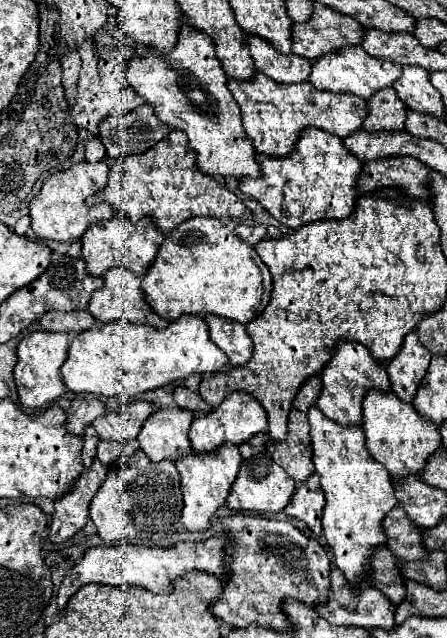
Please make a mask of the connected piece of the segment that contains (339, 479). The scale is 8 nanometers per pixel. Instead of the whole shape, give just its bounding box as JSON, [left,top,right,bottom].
[308,406,396,584]

